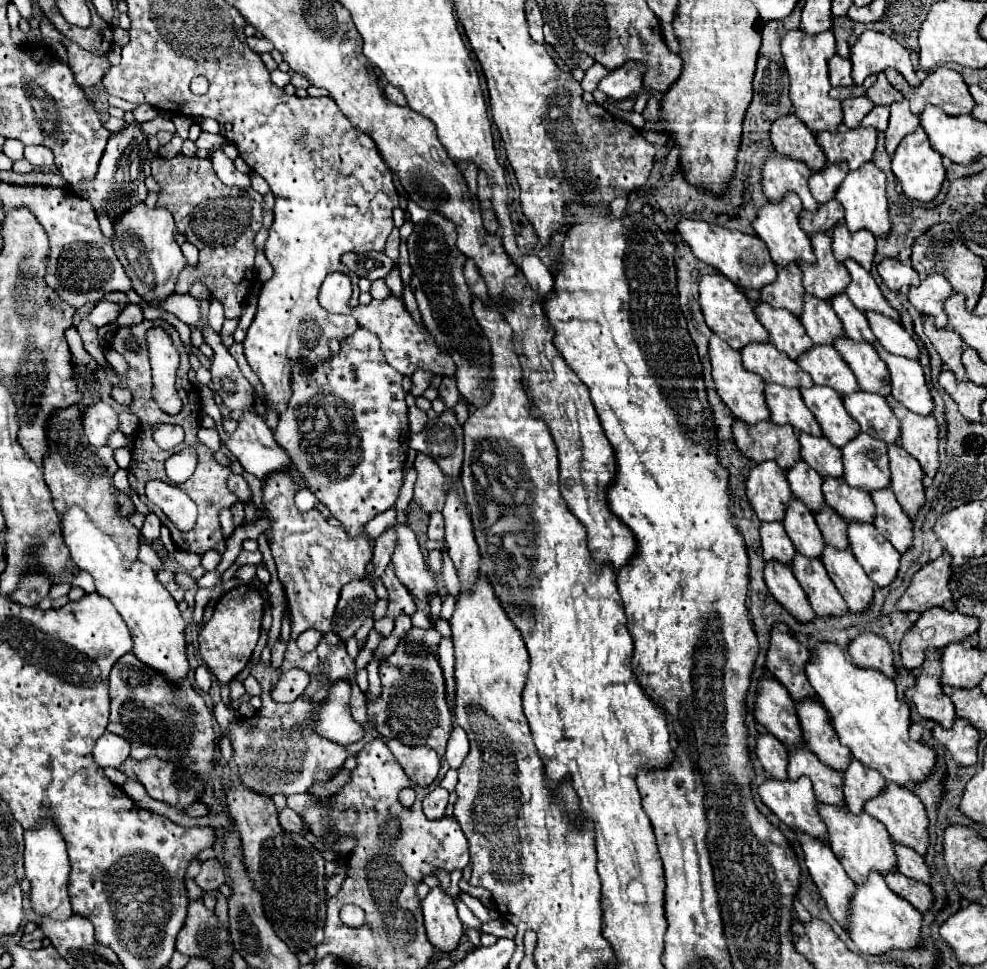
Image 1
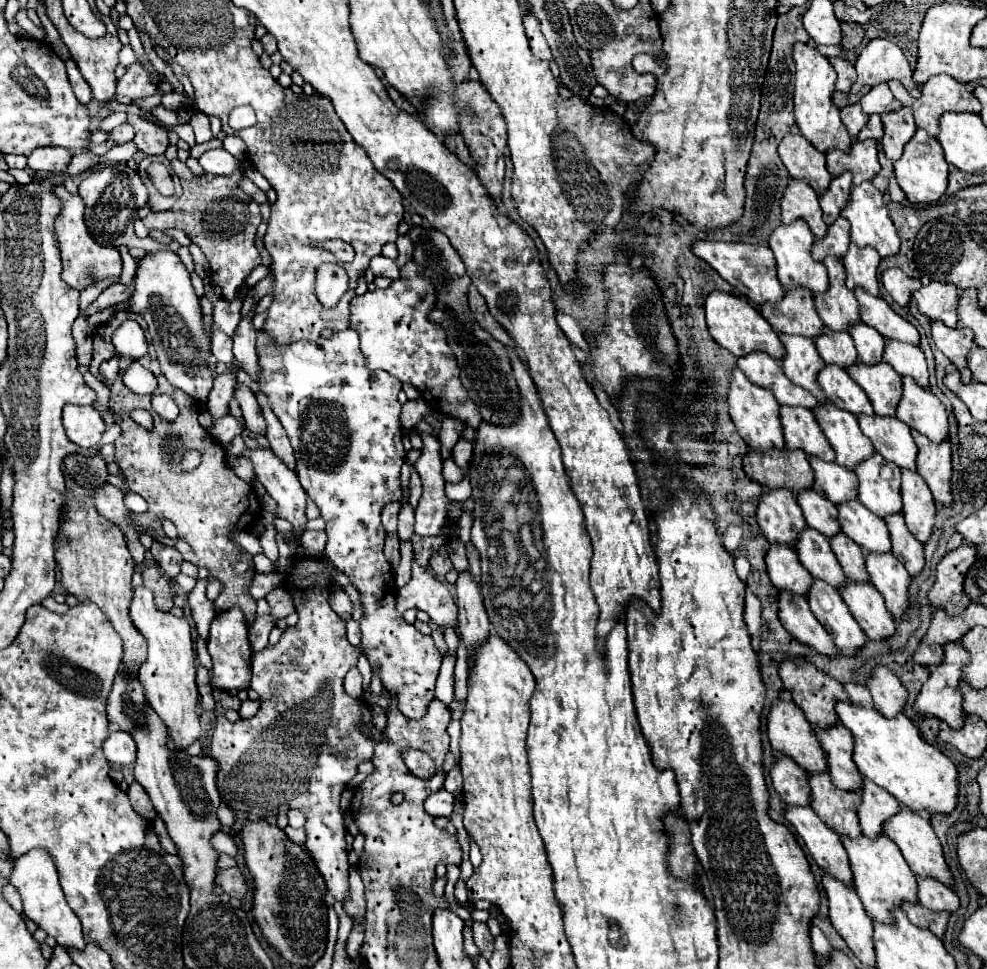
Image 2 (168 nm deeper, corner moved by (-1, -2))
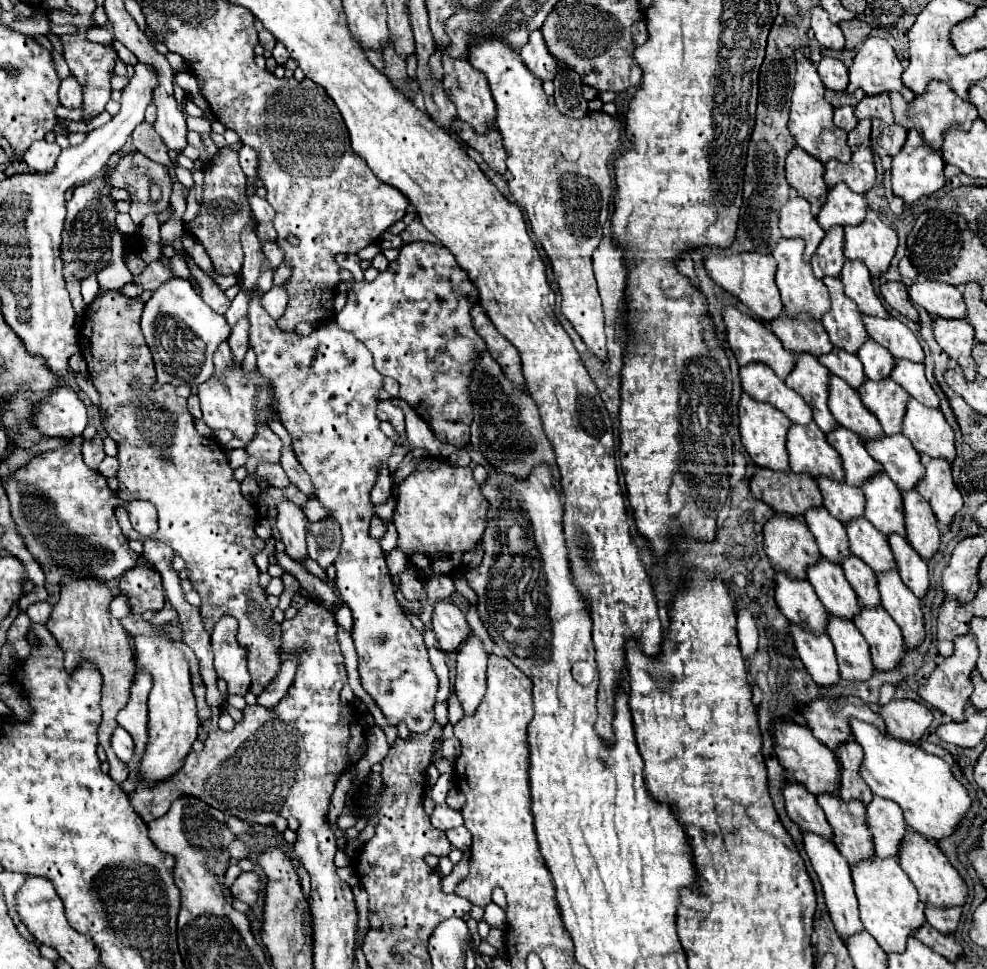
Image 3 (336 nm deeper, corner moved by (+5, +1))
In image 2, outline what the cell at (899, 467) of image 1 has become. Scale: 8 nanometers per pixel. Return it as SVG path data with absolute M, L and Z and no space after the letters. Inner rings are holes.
M902 469L902 513L912 535L926 543L934 527L934 499L918 471Z

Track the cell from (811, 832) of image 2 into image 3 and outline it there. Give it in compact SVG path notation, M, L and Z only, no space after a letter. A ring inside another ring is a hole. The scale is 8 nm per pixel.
M804 834L804 848L806 848L806 854L808 854L818 878L820 878L820 884L822 884L822 890L824 890L824 900L826 900L830 918L834 922L834 928L836 928L840 940L846 942L850 936L864 930L864 926L860 922L860 916L858 916L858 902L856 902L856 894L854 894L850 866L846 862L846 858L842 854L838 854L834 844L826 842L824 838L818 838L816 834Z

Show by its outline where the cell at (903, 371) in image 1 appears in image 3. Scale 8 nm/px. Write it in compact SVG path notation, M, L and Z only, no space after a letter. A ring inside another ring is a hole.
M914 398L908 402L902 434L920 454L928 454L930 458L944 458L950 464L956 458L954 430L946 422L944 414L940 410L922 406Z

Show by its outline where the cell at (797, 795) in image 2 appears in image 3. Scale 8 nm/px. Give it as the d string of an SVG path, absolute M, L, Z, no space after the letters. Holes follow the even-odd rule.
M786 784L784 790L786 800L786 812L792 822L798 824L802 832L812 832L828 842L834 840L834 832L830 830L830 824L826 822L824 810L818 806L816 796L808 794L808 790L802 784Z

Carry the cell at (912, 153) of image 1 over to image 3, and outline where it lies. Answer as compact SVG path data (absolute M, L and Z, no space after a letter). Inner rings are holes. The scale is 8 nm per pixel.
M910 130L904 148L892 158L892 192L894 192L894 196L900 196L906 204L912 204L918 198L930 196L944 186L946 180L944 180L942 170L944 170L942 156L938 156L938 152L934 152L932 148L926 146L926 142L918 134L918 130Z

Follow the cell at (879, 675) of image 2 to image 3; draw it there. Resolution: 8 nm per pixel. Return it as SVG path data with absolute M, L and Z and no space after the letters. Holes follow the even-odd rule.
M892 700L880 708L880 716L890 736L902 738L914 746L920 746L926 728L932 724L932 712L914 700Z

